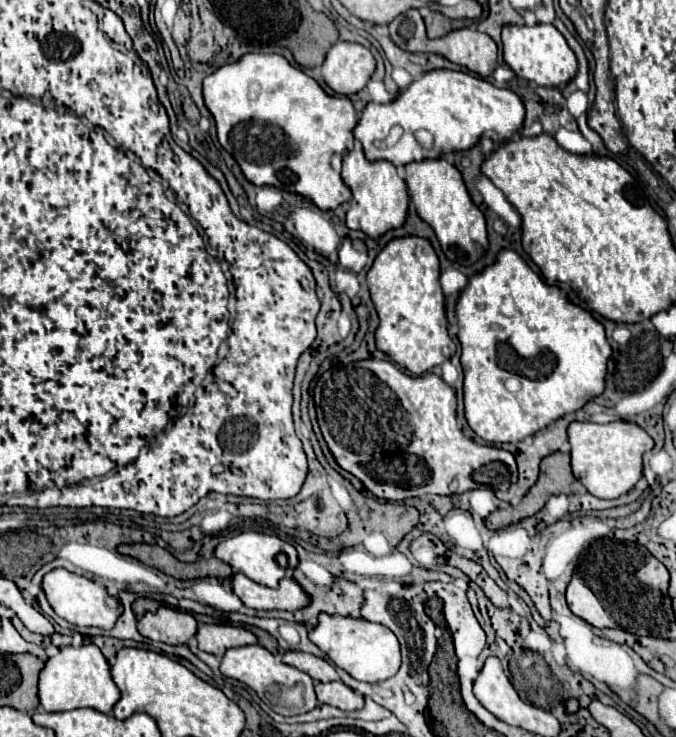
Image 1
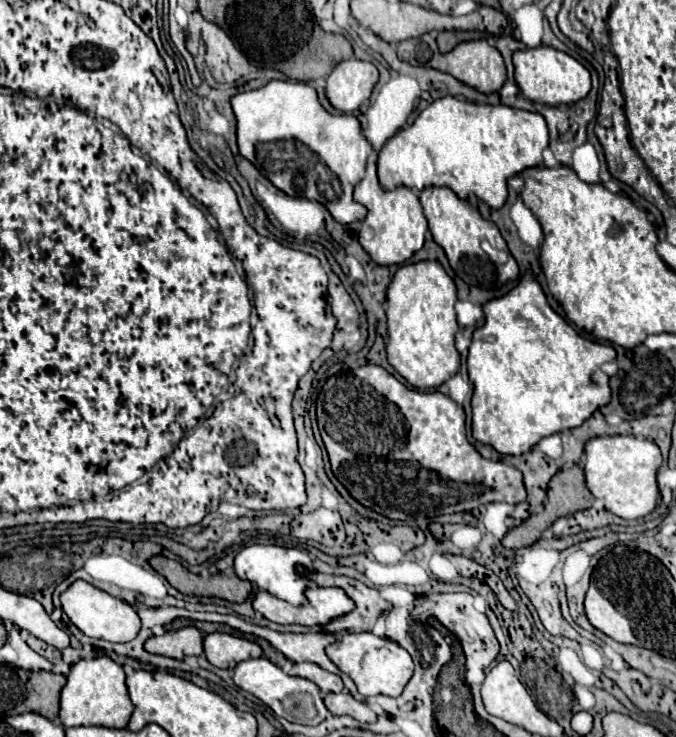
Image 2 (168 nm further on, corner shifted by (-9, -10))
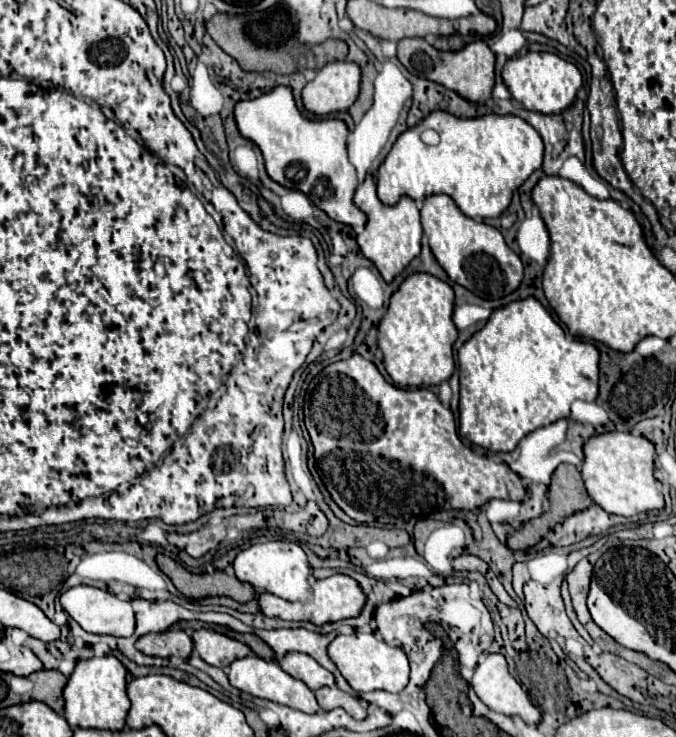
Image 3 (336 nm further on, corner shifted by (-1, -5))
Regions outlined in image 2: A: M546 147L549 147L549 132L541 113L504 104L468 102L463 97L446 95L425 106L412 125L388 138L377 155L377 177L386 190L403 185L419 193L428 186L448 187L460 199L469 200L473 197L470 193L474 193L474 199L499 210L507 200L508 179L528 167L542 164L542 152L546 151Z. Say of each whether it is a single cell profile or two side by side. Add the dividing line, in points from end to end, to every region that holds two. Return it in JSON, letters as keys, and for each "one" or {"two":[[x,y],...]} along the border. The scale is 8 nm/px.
{"A":"one"}

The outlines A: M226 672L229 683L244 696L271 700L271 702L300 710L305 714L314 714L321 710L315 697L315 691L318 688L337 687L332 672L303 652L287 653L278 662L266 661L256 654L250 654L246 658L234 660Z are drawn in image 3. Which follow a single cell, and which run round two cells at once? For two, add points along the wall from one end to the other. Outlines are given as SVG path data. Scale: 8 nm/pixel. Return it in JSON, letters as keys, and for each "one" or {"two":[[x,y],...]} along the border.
{"A":{"two":[[278,662],[287,673],[297,679],[301,679],[314,691]]}}

